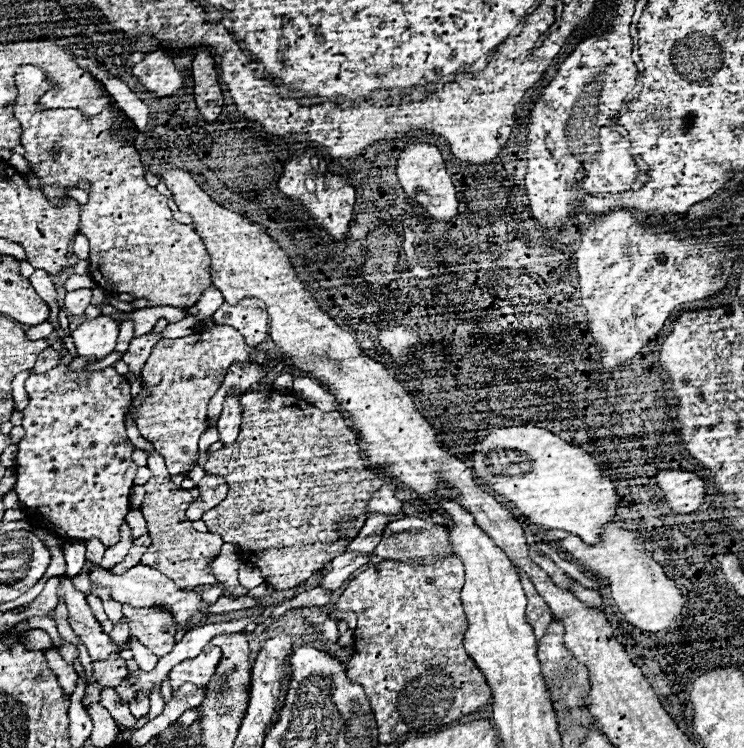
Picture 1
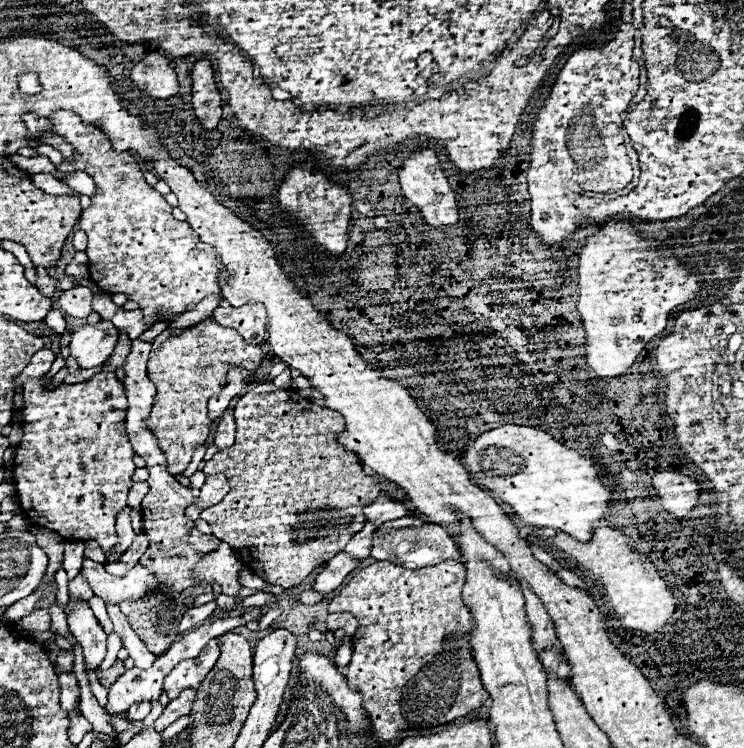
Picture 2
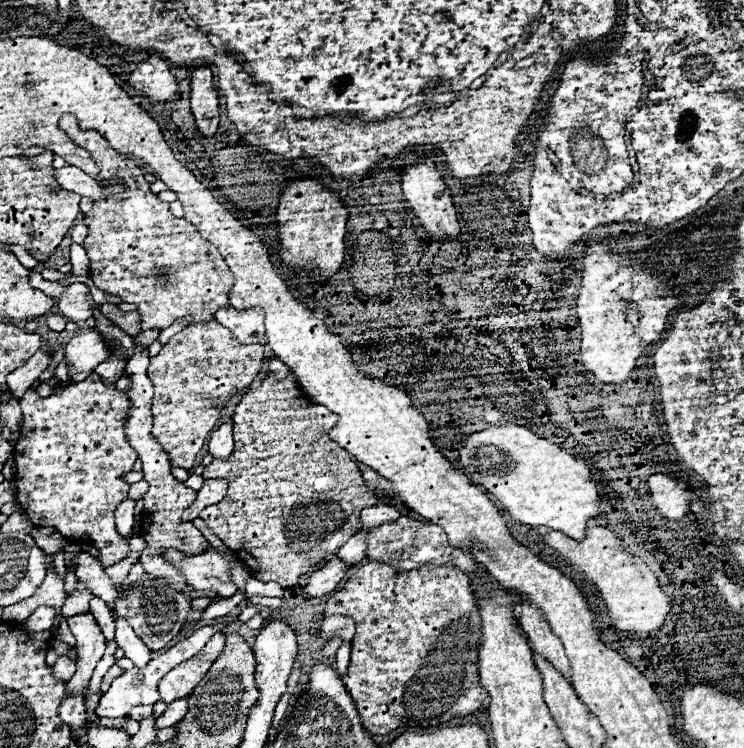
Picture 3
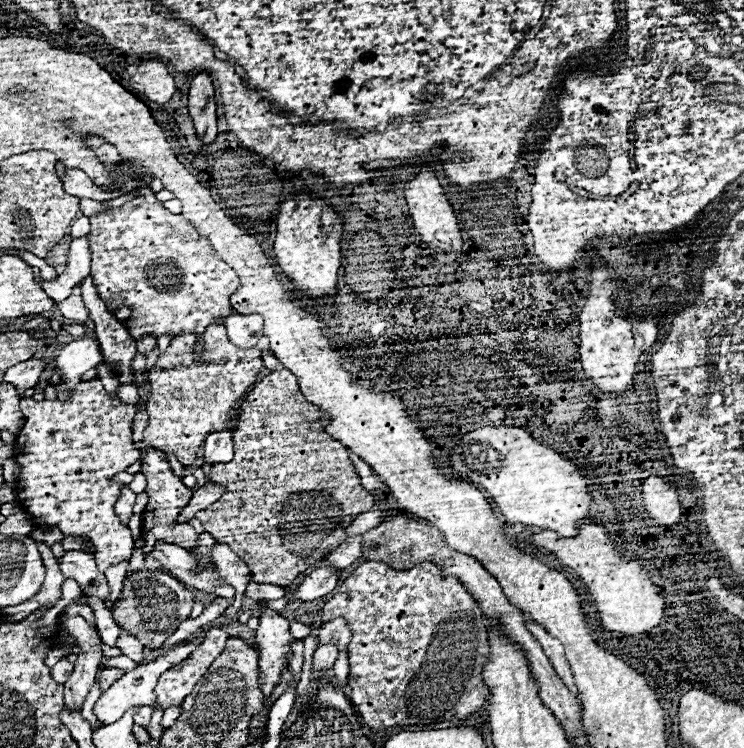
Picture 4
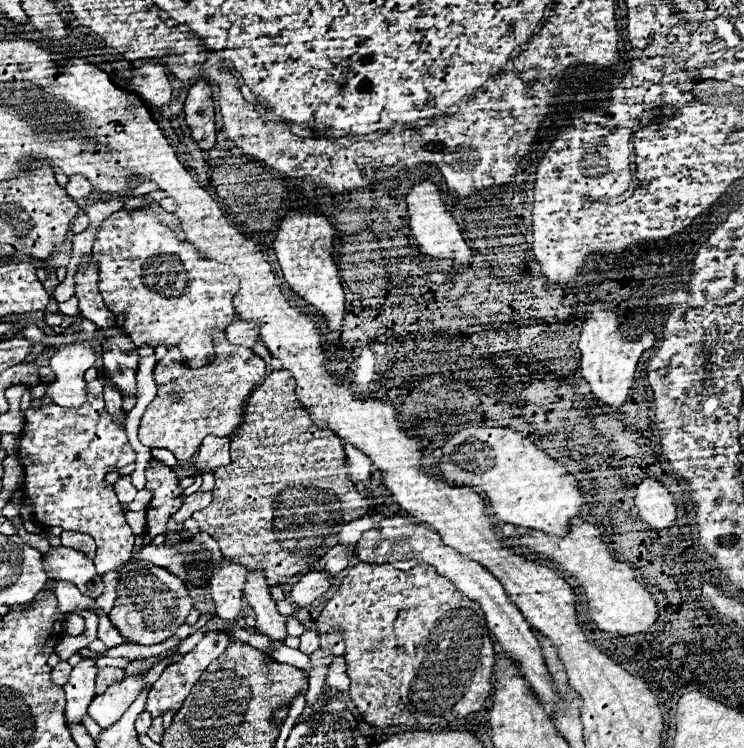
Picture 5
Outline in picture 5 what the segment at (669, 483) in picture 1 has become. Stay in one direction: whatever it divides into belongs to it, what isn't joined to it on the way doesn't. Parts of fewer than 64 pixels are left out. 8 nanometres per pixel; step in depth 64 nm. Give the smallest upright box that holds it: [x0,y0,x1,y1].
[636,478,676,530]

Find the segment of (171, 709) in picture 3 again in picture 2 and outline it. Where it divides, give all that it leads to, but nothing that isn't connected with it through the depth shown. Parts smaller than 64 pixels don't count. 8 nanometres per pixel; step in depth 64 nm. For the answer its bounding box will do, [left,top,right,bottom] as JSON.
[154,688,196,732]

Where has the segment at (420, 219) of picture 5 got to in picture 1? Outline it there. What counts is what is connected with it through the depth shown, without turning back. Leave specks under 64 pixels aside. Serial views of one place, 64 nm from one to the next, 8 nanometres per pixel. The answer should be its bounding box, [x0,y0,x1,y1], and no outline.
[396,142,458,220]

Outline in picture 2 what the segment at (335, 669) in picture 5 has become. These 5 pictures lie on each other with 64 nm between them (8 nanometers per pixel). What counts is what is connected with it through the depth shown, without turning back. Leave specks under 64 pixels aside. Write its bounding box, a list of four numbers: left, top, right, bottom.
[336,642,352,668]

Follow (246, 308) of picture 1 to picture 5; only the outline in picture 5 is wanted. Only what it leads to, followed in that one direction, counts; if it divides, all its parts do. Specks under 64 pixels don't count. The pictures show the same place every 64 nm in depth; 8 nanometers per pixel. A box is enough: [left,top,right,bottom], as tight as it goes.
[226,318,260,348]

